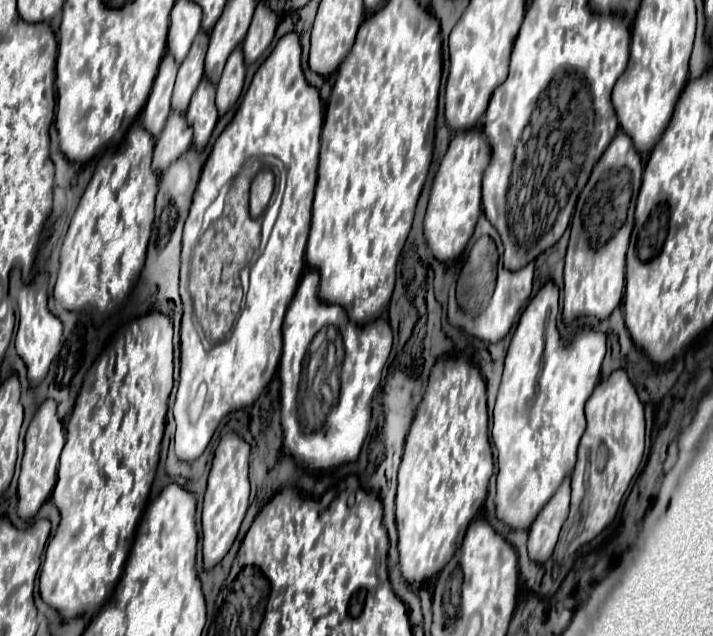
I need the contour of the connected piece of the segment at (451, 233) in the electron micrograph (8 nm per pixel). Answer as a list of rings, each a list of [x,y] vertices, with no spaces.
[[[473,127],[467,131],[453,133],[431,185],[423,227],[429,249],[437,259],[445,263],[455,261],[463,253],[469,237],[473,235],[477,217],[481,213],[481,179],[485,175],[489,161],[491,147],[483,129]]]

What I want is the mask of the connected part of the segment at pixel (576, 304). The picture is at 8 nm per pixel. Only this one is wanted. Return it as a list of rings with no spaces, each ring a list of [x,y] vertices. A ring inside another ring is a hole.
[[[619,131],[595,163],[589,181],[579,193],[571,219],[571,241],[565,255],[565,321],[573,321],[583,315],[607,319],[611,311],[619,307],[625,287],[625,253],[633,227],[631,211],[637,189],[641,187],[641,173],[641,153],[633,147],[633,141]]]

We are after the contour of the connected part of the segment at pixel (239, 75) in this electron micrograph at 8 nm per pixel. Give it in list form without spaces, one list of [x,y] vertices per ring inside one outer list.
[[[237,45],[223,69],[223,75],[217,83],[217,109],[219,113],[227,113],[235,101],[239,99],[241,91],[243,91],[243,81],[245,81],[245,63],[243,63],[243,53],[241,53],[241,45]]]

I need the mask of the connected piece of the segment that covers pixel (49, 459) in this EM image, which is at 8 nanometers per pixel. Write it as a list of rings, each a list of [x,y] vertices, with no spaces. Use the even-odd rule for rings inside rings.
[[[47,399],[41,403],[37,413],[33,415],[29,429],[25,433],[25,453],[21,463],[21,475],[19,475],[19,517],[31,519],[43,501],[49,499],[55,481],[57,481],[57,465],[61,449],[65,445],[65,429],[61,419],[57,417],[57,403],[53,399]]]

